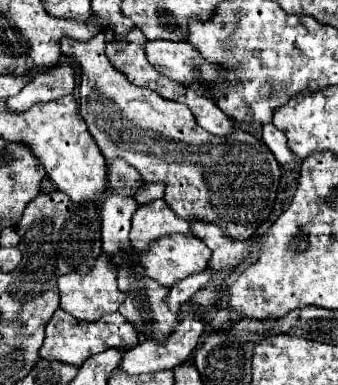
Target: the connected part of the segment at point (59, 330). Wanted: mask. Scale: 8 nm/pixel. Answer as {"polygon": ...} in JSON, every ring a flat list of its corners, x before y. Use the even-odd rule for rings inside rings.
{"polygon":[[61,308,55,310,53,318,47,322,47,330,45,330,45,342,39,350,39,358,43,360,57,360,69,366,81,366,91,354,109,350,109,348,117,348,117,350,129,350,137,344,137,330,131,328,131,324,127,324,127,320,123,320,123,316,119,312,107,314,95,322,83,322,77,320,75,316,63,312]]}

